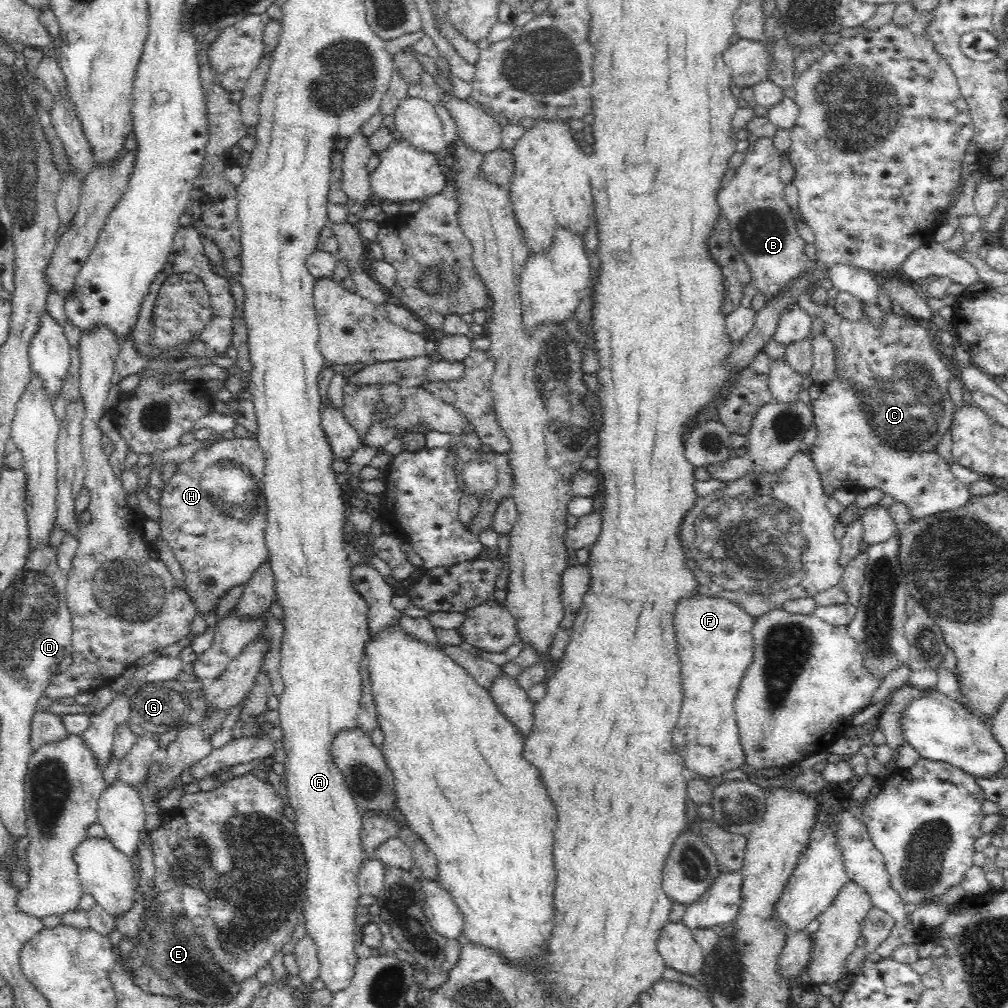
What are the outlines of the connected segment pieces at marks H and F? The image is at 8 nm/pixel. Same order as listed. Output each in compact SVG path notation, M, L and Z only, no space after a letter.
M250 433L247 438L221 438L207 446L202 445L191 459L177 465L167 486L160 489L162 497L159 526L163 539L181 564L186 577L187 594L197 610L204 615L217 605L226 590L247 582L254 570L269 559L265 543L266 505L261 491L264 473L264 453L257 435Z
M722 597L692 598L676 606L674 628L678 636L678 656L682 662L682 702L678 724L672 732L674 750L700 778L720 777L746 767L740 743L733 700L740 680L752 664L755 642L752 617L736 603Z

